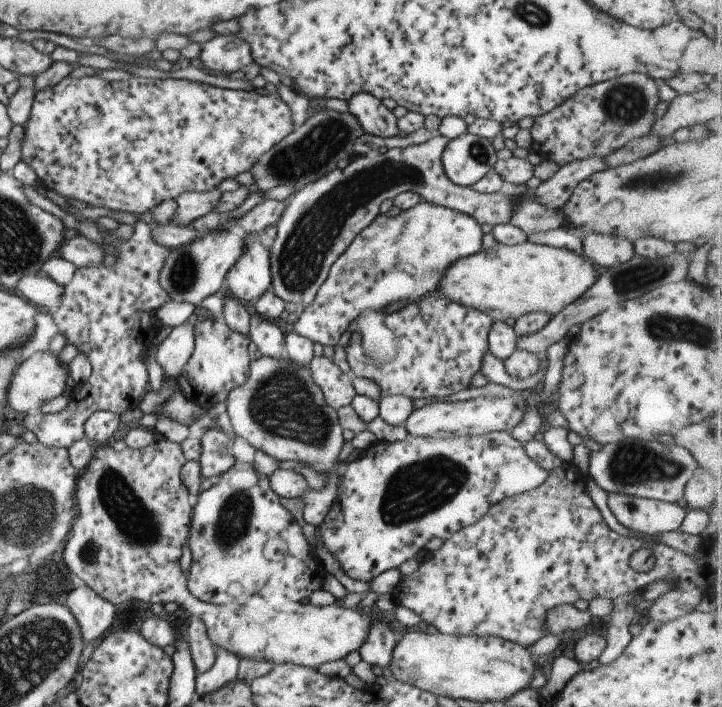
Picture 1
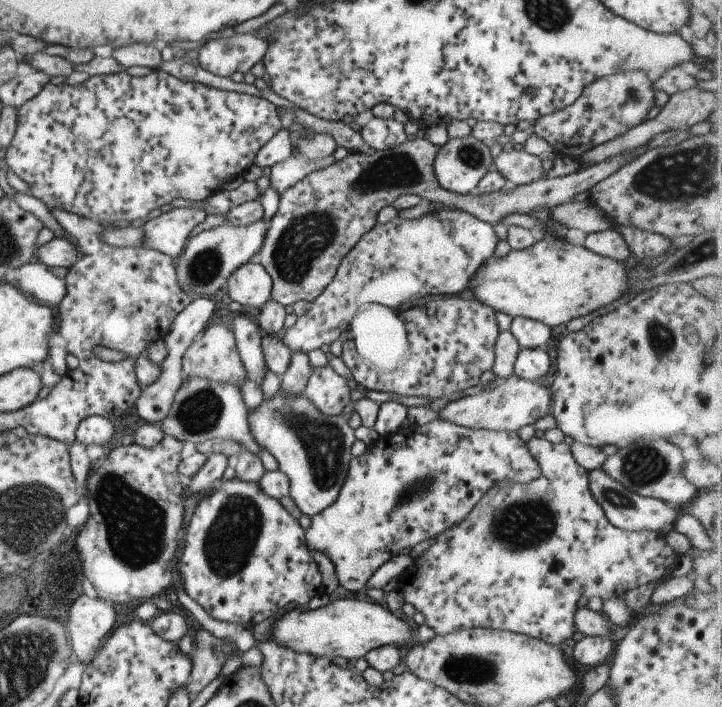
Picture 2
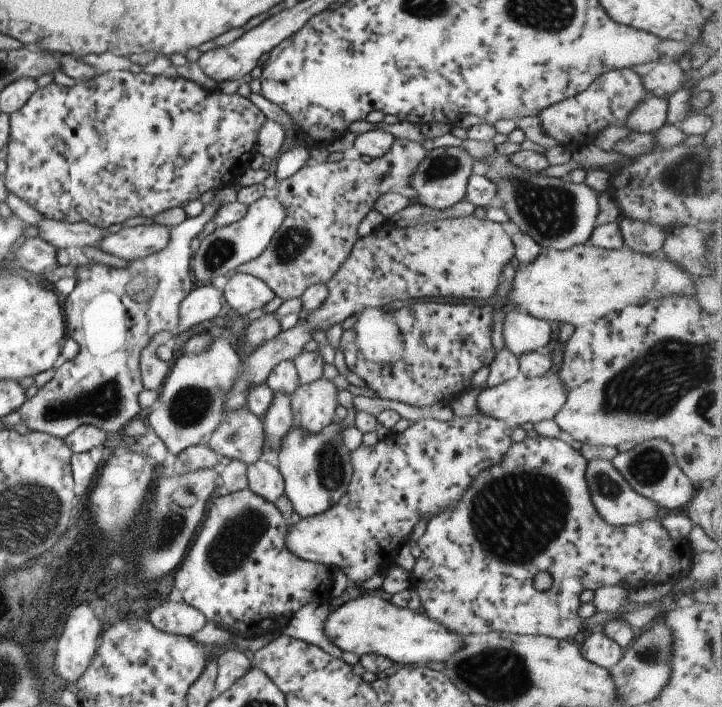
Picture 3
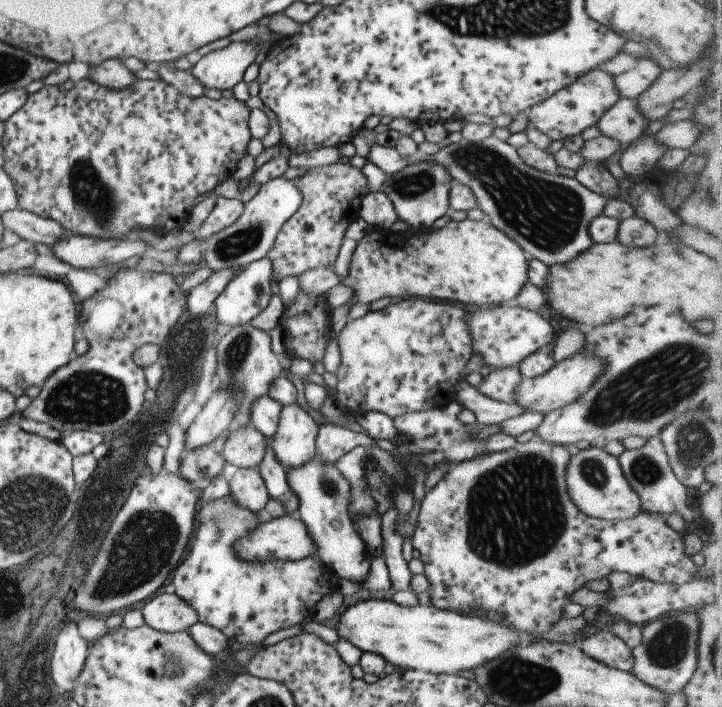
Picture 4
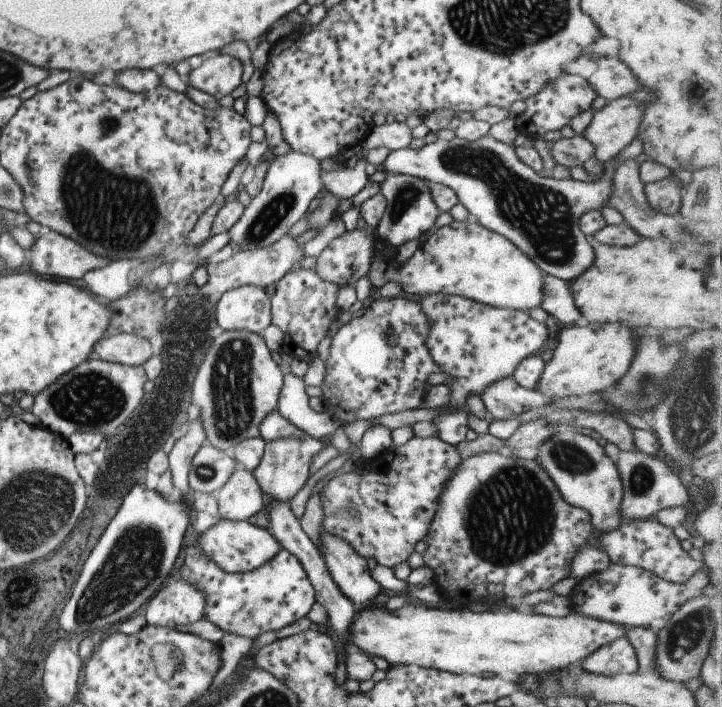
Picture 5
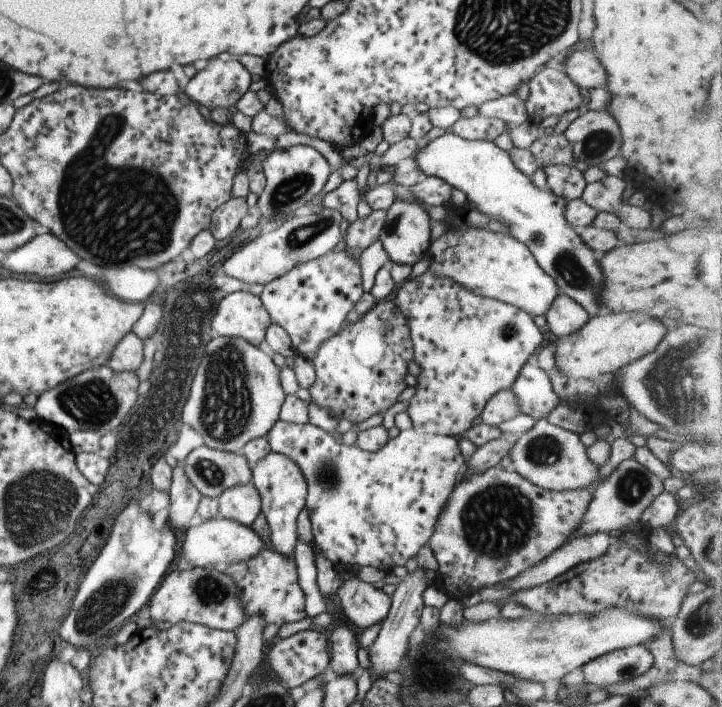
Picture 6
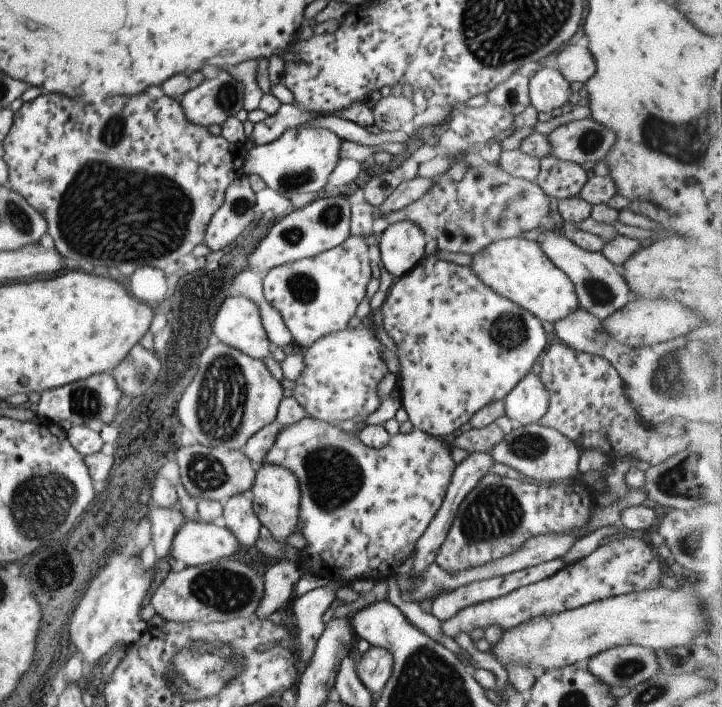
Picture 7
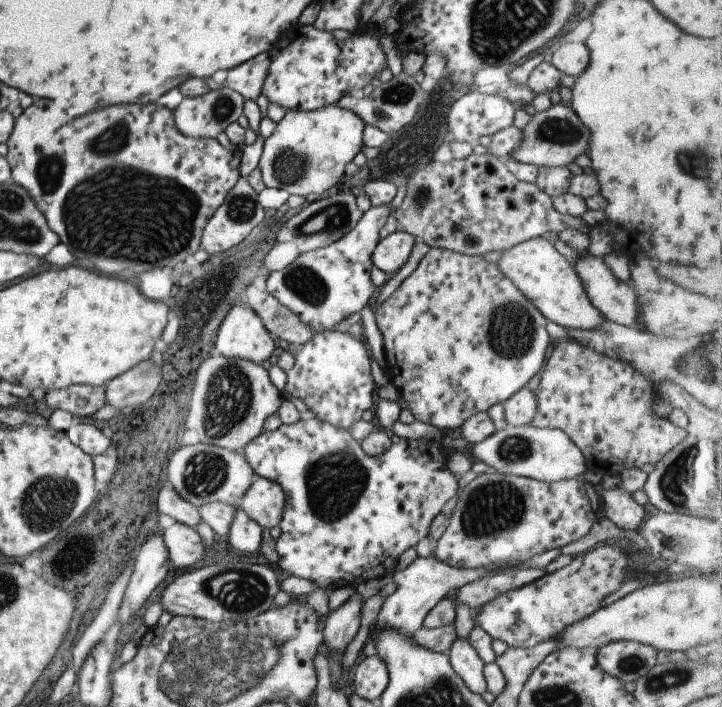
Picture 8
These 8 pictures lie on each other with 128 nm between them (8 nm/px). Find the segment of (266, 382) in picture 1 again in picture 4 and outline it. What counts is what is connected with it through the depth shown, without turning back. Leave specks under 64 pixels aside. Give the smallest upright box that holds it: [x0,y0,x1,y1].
[286,452,370,581]

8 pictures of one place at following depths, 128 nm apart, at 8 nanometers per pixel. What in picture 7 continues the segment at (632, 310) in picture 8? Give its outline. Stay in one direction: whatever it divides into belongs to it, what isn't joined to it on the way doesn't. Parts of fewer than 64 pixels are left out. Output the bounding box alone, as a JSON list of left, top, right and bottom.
[535,227,629,321]

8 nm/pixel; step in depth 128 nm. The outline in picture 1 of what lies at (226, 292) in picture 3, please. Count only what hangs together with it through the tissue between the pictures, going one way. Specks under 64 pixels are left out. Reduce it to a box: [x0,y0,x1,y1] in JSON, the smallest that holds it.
[224,233,270,302]

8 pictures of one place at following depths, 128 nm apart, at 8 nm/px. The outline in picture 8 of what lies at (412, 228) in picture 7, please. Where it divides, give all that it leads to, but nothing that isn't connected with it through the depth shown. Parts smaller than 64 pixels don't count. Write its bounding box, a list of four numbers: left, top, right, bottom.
[370,230,414,277]

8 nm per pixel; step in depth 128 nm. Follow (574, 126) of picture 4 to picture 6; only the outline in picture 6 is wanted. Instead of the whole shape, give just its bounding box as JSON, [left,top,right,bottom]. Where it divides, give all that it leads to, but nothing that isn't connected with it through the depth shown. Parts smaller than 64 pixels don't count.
[524,67,586,124]

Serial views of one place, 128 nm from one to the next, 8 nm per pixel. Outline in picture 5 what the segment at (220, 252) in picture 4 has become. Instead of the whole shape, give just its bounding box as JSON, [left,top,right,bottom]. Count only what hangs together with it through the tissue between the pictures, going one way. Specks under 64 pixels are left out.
[227,151,321,254]

